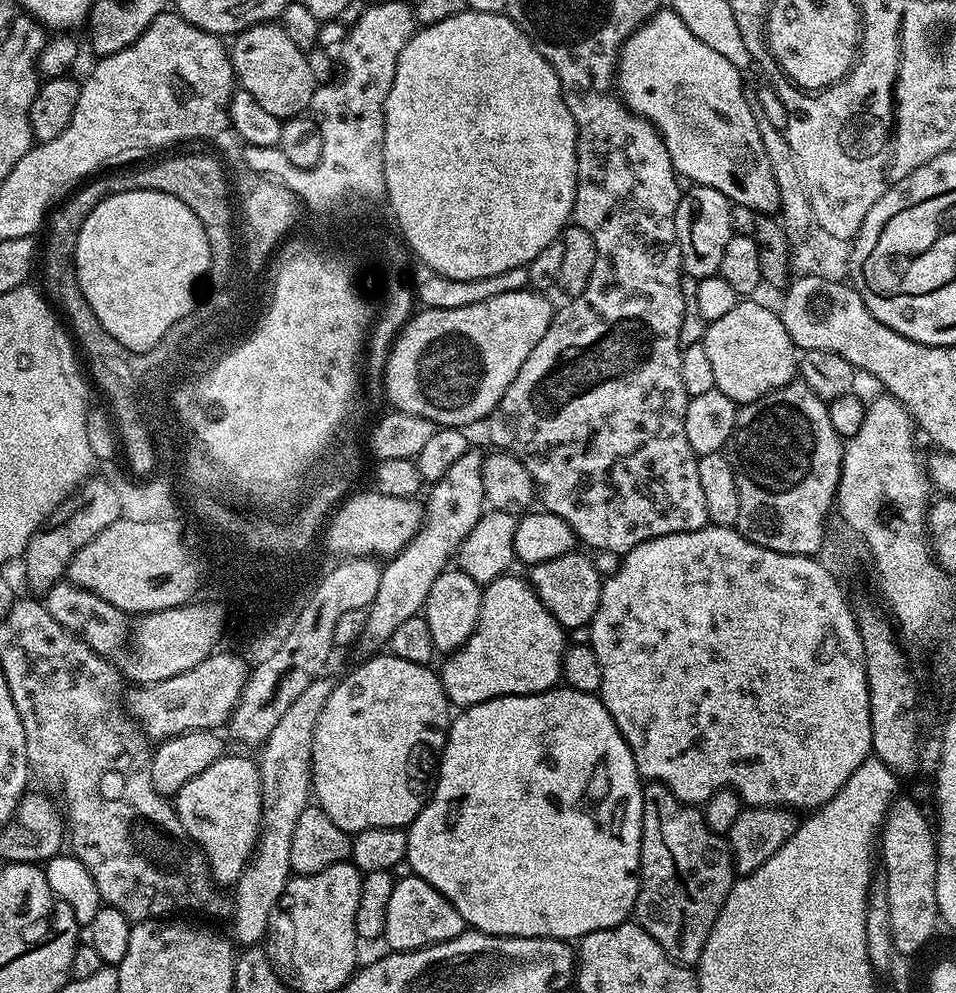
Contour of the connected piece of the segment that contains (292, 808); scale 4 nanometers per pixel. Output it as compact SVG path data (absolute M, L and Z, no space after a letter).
M327 675L316 677L298 699L282 714L282 719L274 730L264 739L259 749L258 767L260 769L260 785L262 786L262 818L260 819L260 837L256 839L256 851L244 868L244 873L234 885L236 891L236 904L231 905L232 916L231 939L240 946L256 946L268 935L268 925L272 923L272 913L276 911L276 903L284 892L290 877L293 875L290 866L290 842L294 839L294 826L302 814L302 810L309 807L312 790L312 751L314 750L314 730L318 726L318 718L322 714L322 706L326 706L326 698L330 698L334 684L327 680Z

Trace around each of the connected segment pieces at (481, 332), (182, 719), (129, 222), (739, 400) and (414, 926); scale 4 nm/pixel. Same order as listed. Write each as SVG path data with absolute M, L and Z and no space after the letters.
M521 290L474 302L474 306L458 306L454 310L424 308L417 311L397 334L386 362L383 395L397 412L418 414L431 424L446 428L464 428L491 416L502 394L518 378L522 362L530 358L530 350L542 342L542 334L550 326L554 304L540 290Z
M213 651L194 670L174 674L162 682L133 687L127 693L126 707L133 720L144 729L149 741L159 742L193 732L199 728L220 730L231 721L232 712L238 706L242 690L248 681L250 664L243 655Z
M130 190L115 193L113 196L106 197L104 201L98 202L90 210L86 222L82 222L82 230L78 234L76 243L76 277L78 286L82 286L82 294L86 294L86 300L90 302L90 310L94 310L98 314L98 322L106 325L106 334L118 338L122 342L122 346L132 348L155 346L175 323L187 317L197 307L196 283L203 276L205 279L209 275L211 267L210 242L206 242L206 230L202 230L202 222L198 222L198 218L194 218L194 210L190 210L190 206L186 206L186 202L182 202L170 194L162 194L154 190Z
M756 298L741 299L734 310L711 321L702 342L714 369L716 389L738 406L754 402L775 388L793 383L798 372L798 349L790 334L786 334L786 326L773 309L771 312Z
M407 874L408 876L399 877L396 880L396 885L394 886L394 894L390 894L390 906L386 906L386 926L384 927L384 935L382 937L383 943L388 943L387 946L393 952L409 952L415 948L425 948L431 944L437 944L438 942L446 942L450 938L458 938L458 934L462 934L466 931L466 925L462 914L458 914L458 910L453 904L451 904L441 892L434 886L430 886L430 882L426 882L421 876L415 874Z

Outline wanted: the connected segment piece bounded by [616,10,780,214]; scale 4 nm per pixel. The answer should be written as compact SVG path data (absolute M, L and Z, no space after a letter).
M674 10L656 12L649 20L645 20L640 27L634 29L630 34L630 38L620 47L620 58L616 62L616 87L619 91L620 99L624 101L626 107L635 116L641 116L643 120L650 121L656 127L656 131L664 139L664 145L670 154L672 165L676 167L677 173L685 181L688 179L692 180L688 182L693 185L710 186L714 190L718 190L718 194L722 194L733 204L750 206L758 214L772 214L780 206L778 184L774 182L774 174L770 170L770 158L766 158L766 150L762 146L762 138L758 134L758 126L756 125L757 113L752 113L752 108L748 105L747 98L744 97L744 80L740 76L743 76L741 69L736 68L734 62L728 61L727 58L722 58L722 54L710 50L710 46L706 46L706 42L694 38L694 34L690 34L690 30L686 30L686 22L682 22L682 18L678 18L678 14Z

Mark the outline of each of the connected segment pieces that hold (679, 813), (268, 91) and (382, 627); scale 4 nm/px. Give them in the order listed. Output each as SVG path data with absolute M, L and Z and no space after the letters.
M665 784L643 785L644 817L640 843L640 892L635 923L645 928L679 964L695 965L734 883L732 850L721 833L710 830L699 807L683 804Z
M280 23L255 24L244 32L235 33L230 44L230 55L237 85L248 92L254 102L274 114L274 118L283 122L293 116L303 116L311 109L318 81L311 73L307 55L294 46Z
M469 450L466 454L462 454L462 458L458 458L458 462L454 462L454 466L450 466L450 470L446 470L446 474L442 474L440 480L435 481L429 487L432 489L428 492L428 504L426 500L422 508L420 533L401 552L397 552L381 567L378 594L374 594L374 602L366 609L368 617L362 635L365 641L368 639L372 650L383 649L394 634L394 630L398 630L399 624L406 622L406 618L421 615L426 602L426 594L430 594L430 586L434 586L434 578L438 578L438 574L442 574L445 568L449 567L460 543L468 537L470 530L474 530L474 526L484 515L486 511L486 501L482 490L484 457L483 451Z

